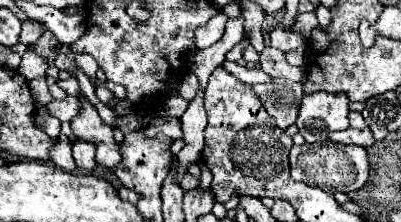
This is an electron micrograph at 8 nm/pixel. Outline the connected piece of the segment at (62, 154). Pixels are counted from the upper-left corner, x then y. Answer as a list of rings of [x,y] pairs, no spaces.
[[[59,134],[57,144],[51,146],[51,162],[63,170],[75,170],[75,162],[71,156],[71,144],[65,134]]]

